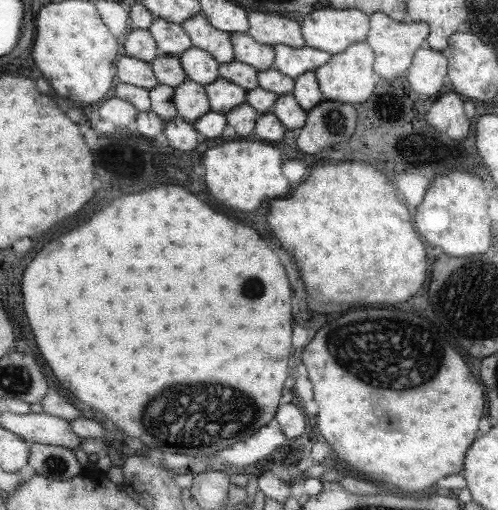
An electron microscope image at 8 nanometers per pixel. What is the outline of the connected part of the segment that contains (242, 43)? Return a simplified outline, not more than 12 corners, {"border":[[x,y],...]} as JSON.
{"border":[[231,33],[234,59],[266,71],[276,63],[274,46],[247,33]]}

